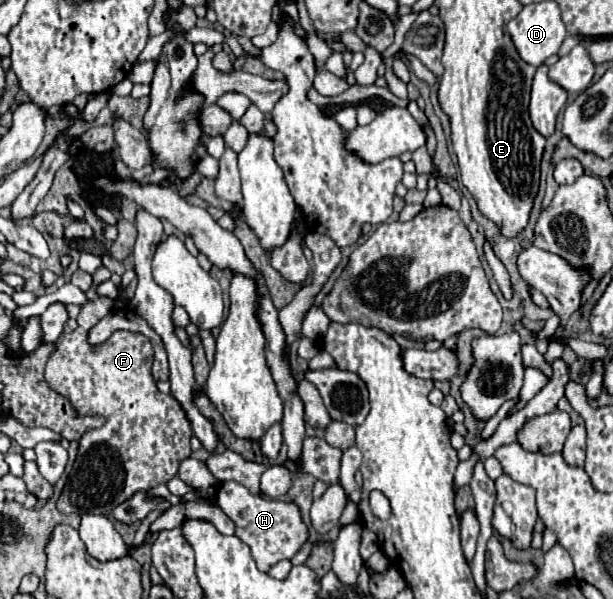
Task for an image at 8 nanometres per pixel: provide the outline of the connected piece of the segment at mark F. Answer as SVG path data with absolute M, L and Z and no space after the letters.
M105 266L95 270L93 284L85 292L89 302L81 306L81 312L77 316L77 328L71 334L61 334L57 338L55 350L51 352L45 366L45 382L49 384L49 388L65 396L79 416L83 416L83 406L91 406L91 414L101 414L107 420L103 428L85 432L83 438L79 440L77 460L57 500L57 508L63 514L77 512L77 514L107 516L113 512L113 508L129 500L135 492L149 490L169 482L173 476L177 476L181 460L191 456L191 446L189 446L189 440L193 436L191 424L181 404L171 394L161 394L151 376L151 360L153 360L151 342L143 334L133 334L133 332L115 332L99 346L91 346L87 342L89 330L96 325L96 319L106 316L114 308L113 299L97 294L97 286L109 278L111 278L111 272Z

